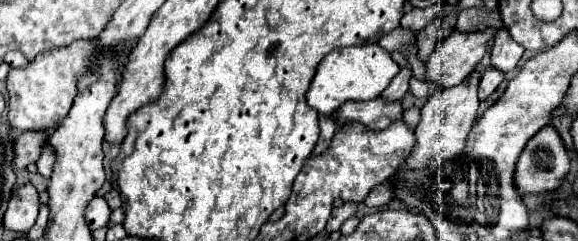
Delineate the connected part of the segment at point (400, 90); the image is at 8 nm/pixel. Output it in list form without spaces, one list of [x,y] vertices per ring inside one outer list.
[[[405,67],[397,73],[397,77],[391,81],[391,85],[381,93],[381,97],[387,101],[387,103],[395,103],[395,101],[401,101],[409,89],[409,79],[411,79],[411,67]]]

